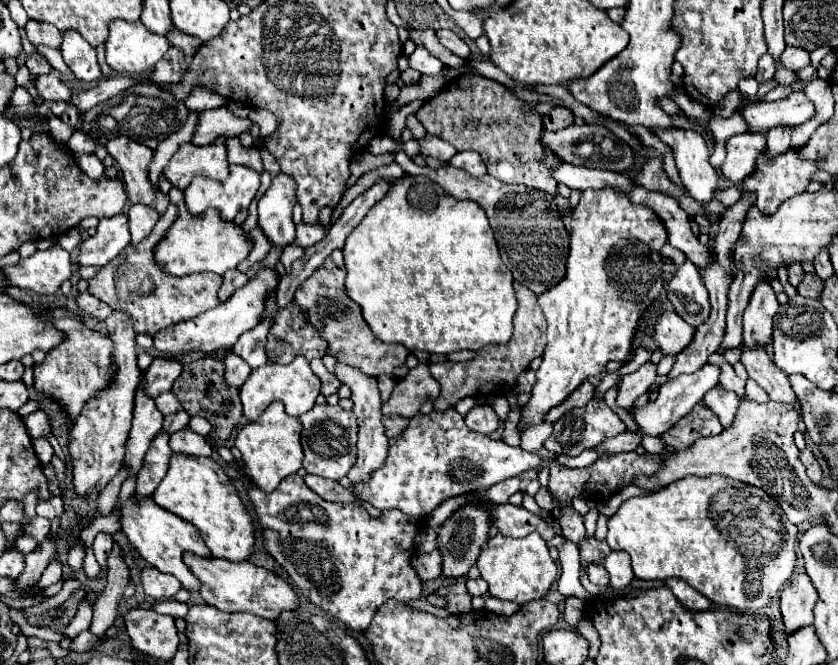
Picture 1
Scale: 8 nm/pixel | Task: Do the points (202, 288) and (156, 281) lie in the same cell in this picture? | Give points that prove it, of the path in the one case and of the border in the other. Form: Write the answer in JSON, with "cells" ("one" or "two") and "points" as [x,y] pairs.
{"cells":"one","points":[[179,284]]}

